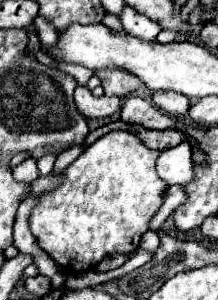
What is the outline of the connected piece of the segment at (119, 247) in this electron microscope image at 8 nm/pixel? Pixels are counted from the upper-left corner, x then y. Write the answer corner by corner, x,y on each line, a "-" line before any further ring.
111,131
107,135
103,135
101,139
97,139
93,145
89,145
83,155
79,155
65,171
59,173
61,177
61,183
57,189
53,191
47,191
47,193
41,193
37,197
37,203
35,207
31,209
31,215
29,215
29,229
31,233
35,235
37,243
47,251
47,255
67,273
83,273
83,271
89,271
93,269
101,259
109,257
109,255
115,255
115,253
133,253
137,247
139,247
139,241
141,241
141,235
147,231
147,225
149,225
149,219
157,213
157,209
161,207
163,203
163,195
165,195
165,189
167,189
167,183
163,183
159,177
157,177
157,171
155,171
155,161
159,157
159,151
153,151
153,149
147,149
133,133
129,131

